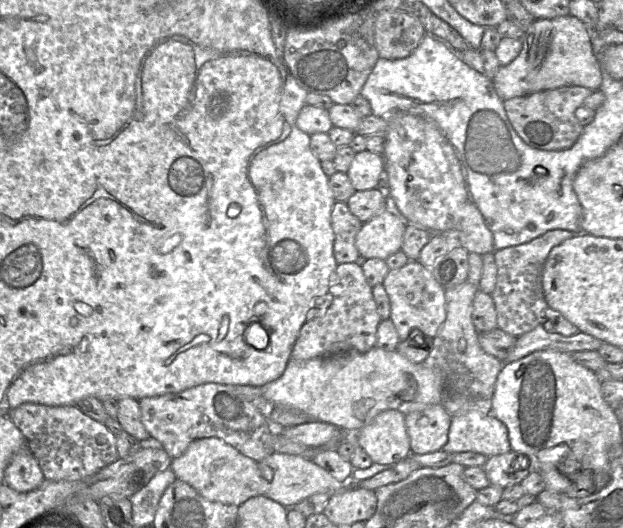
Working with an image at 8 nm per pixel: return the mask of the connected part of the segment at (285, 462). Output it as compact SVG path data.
M274 452L265 457L259 464L260 463L267 464L273 472L273 478L269 482L269 489L265 496L280 503L286 508L294 507L313 494L333 492L342 487L342 484L328 471L315 464L313 460L300 455Z

